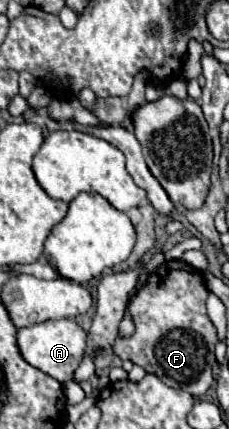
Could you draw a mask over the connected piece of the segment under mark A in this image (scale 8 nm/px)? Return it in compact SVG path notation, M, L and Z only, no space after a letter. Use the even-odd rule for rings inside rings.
M58 319L58 321L42 321L30 327L22 327L16 333L16 345L20 349L20 355L24 361L28 361L32 367L44 371L46 375L58 379L60 383L68 383L80 365L80 359L84 357L86 349L86 333L84 329L72 321L72 319Z

